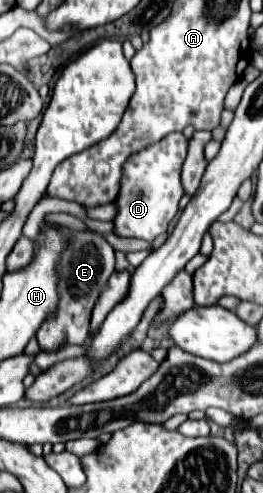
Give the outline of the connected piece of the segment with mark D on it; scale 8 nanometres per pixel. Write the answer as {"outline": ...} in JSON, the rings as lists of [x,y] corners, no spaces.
{"outline":[[[169,133],[165,139],[153,143],[145,151],[139,151],[125,163],[121,191],[115,199],[117,215],[113,217],[113,233],[117,237],[135,237],[143,241],[153,241],[157,235],[165,233],[169,223],[179,211],[179,199],[183,197],[181,185],[181,165],[187,155],[187,137],[183,133]]]}

